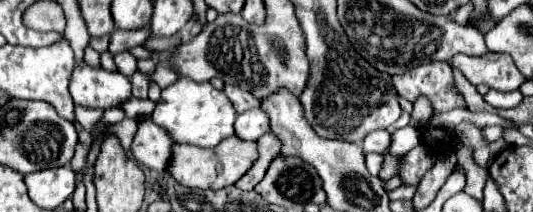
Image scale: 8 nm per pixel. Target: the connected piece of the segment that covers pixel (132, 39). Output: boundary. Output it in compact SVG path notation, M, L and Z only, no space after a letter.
M147 25L145 29L133 29L133 31L115 29L115 31L111 33L109 51L111 51L111 55L115 55L115 53L121 53L121 51L127 51L129 47L143 45L149 35L151 35L151 33L149 33L149 25Z

